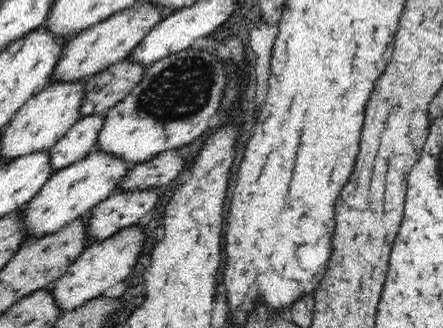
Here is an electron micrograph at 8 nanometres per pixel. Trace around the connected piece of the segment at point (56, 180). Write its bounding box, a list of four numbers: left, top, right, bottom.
[24,150,134,237]

